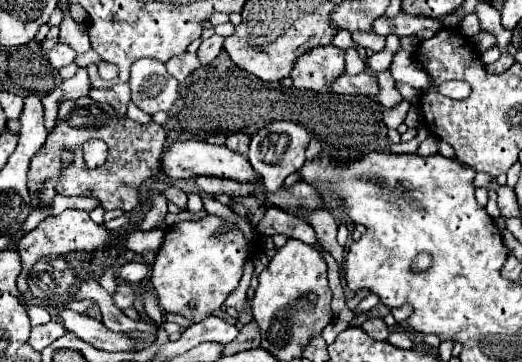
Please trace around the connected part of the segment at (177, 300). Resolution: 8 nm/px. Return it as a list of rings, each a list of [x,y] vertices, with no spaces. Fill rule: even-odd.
[[[206,216],[202,220],[174,224],[166,230],[164,244],[156,254],[150,278],[158,296],[158,304],[166,312],[178,312],[188,320],[200,322],[214,310],[220,310],[228,294],[238,286],[242,278],[244,260],[252,258],[252,254],[258,252],[260,246],[258,242],[246,242],[242,232],[236,228],[216,234],[222,224],[222,218]],[[190,302],[196,304],[194,310],[188,306]]]

